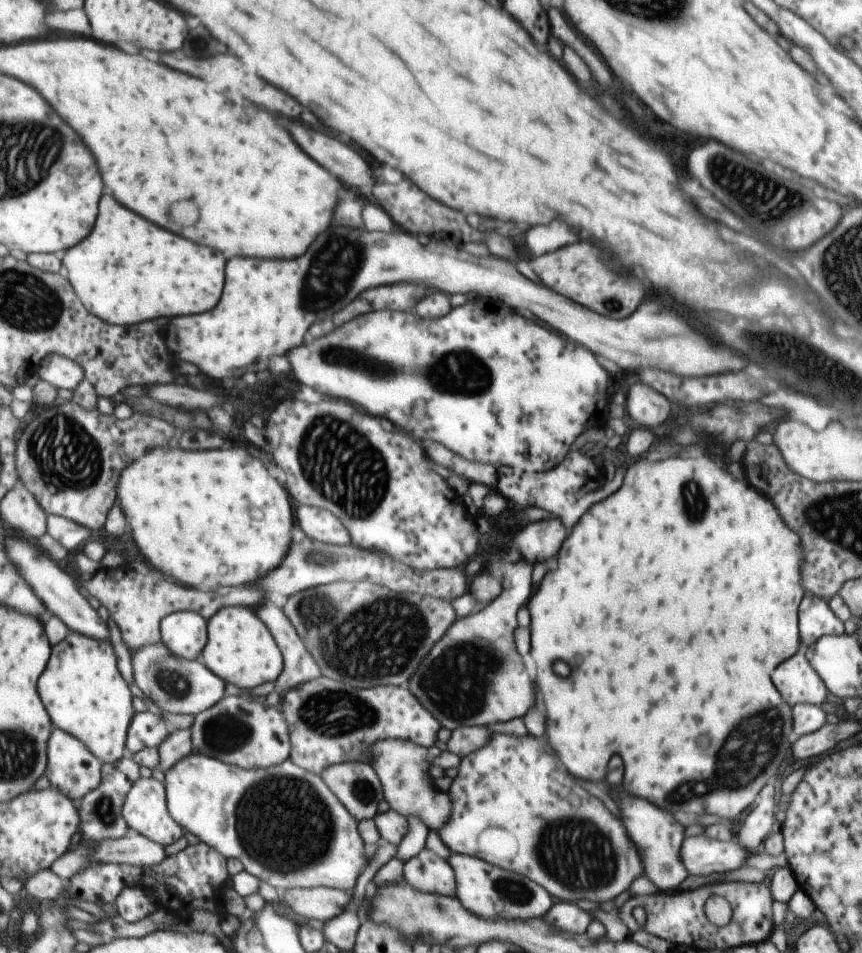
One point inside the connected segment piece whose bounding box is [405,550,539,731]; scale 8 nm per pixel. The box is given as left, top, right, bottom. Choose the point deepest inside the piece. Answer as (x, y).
(473, 676)

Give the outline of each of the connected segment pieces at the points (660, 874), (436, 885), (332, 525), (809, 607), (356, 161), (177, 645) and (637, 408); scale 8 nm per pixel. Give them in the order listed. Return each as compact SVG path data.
M617 790L619 796L619 806L625 812L625 822L627 830L631 830L631 838L635 838L635 846L639 846L639 854L643 854L643 862L647 862L647 878L653 880L653 884L661 890L671 890L677 888L685 876L687 870L679 860L679 848L683 840L683 828L671 818L671 814L659 810L657 806L639 800L639 798L629 798Z
M423 847L402 867L403 877L409 886L423 894L453 897L455 878L449 863Z
M313 505L297 506L296 522L304 534L333 546L351 545L351 534L336 514Z
M815 595L803 597L802 604L799 605L798 617L799 634L803 640L801 652L807 646L813 645L820 637L843 634L843 624L835 618L827 602Z
M291 124L289 130L295 134L295 142L299 142L299 146L303 146L303 150L307 150L307 154L311 154L317 162L323 162L323 166L327 166L337 178L351 186L373 184L367 162L351 146L343 142L339 146L337 138L329 134L323 136L323 132L311 128L307 132L307 126L303 124Z
M176 612L162 620L162 642L181 658L201 660L208 641L207 619L202 614Z
M631 384L627 390L629 417L645 428L661 426L669 416L669 402L645 384Z

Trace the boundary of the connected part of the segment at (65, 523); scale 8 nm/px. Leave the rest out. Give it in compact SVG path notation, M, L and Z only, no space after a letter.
M49 515L48 528L48 534L60 542L67 551L79 548L87 538L94 534L93 530L89 530L82 523L73 522L71 518L65 518L61 515Z

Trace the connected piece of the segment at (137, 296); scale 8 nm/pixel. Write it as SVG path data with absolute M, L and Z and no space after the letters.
M103 196L99 222L91 234L63 256L63 269L79 300L89 314L95 314L111 324L141 324L157 318L173 318L183 314L199 314L215 308L225 288L225 256L219 250L199 246L177 236L133 210L121 206L113 196Z

